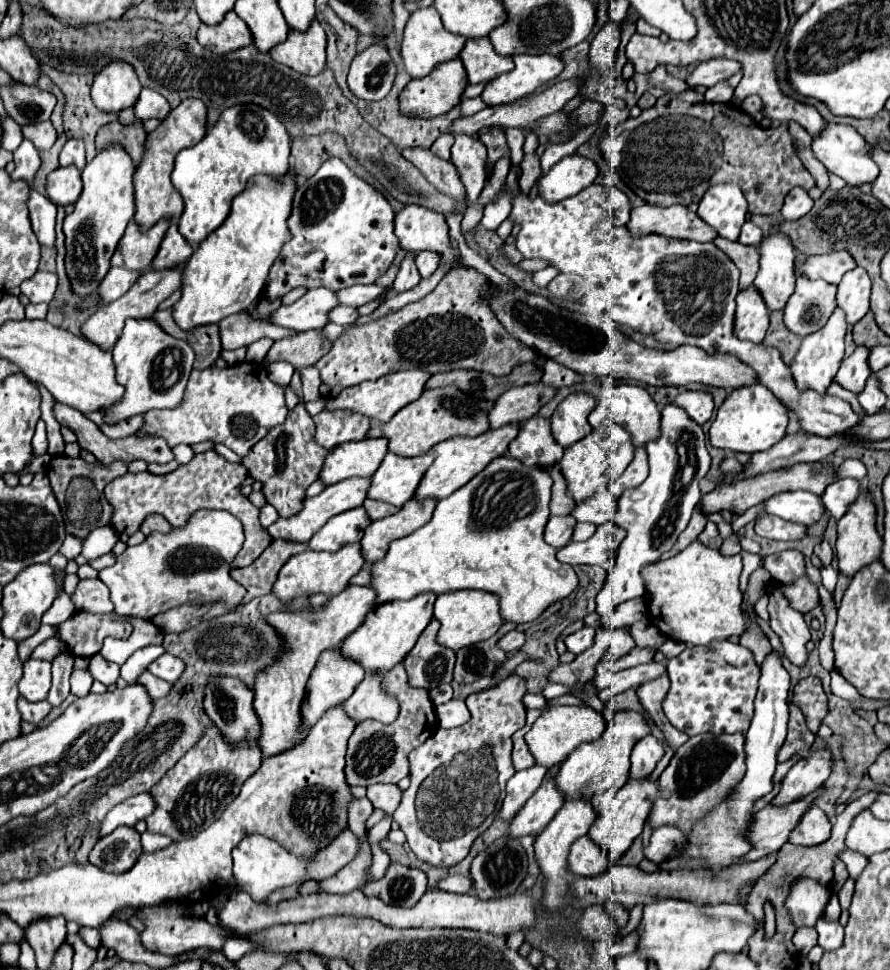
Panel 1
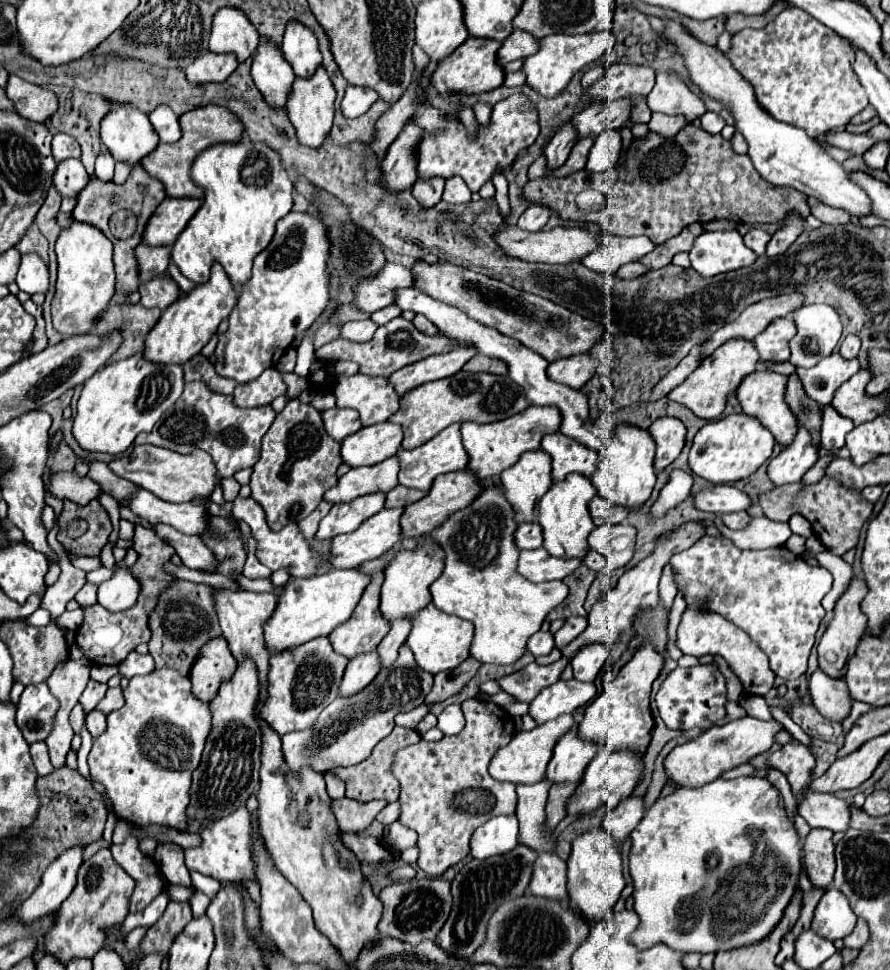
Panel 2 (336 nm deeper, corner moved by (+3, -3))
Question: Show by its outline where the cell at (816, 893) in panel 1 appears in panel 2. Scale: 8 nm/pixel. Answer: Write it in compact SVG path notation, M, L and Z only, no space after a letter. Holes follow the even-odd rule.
M828 888L816 908L812 930L818 936L834 942L846 938L854 930L854 924L856 914L852 912L846 896L834 888Z

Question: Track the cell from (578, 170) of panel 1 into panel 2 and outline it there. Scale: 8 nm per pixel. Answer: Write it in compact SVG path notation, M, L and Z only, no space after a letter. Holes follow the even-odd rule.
M534 204L526 208L526 212L518 218L518 228L528 230L528 232L540 232L544 224L548 222L548 218L550 218L550 210L540 204Z

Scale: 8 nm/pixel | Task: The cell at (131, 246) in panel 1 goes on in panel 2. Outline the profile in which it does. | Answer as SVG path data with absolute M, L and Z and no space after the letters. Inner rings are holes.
M166 198L152 214L142 242L148 246L172 246L200 206L202 200Z

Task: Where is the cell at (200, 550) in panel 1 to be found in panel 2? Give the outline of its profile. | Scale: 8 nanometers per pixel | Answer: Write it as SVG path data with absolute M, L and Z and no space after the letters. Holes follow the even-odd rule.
M122 566L108 582L102 582L98 586L98 604L110 612L120 612L134 606L138 592L138 580L128 572L126 566Z

